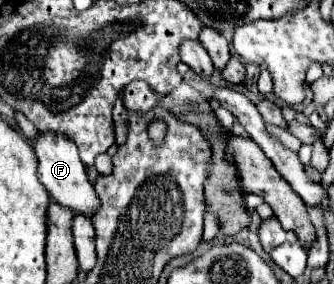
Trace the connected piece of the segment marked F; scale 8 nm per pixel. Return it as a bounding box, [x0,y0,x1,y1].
[31,131,99,215]

